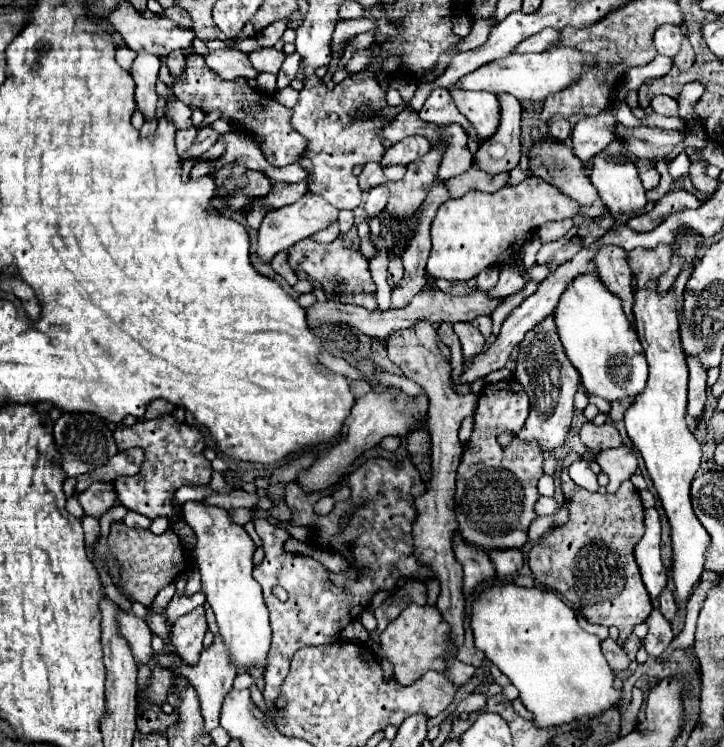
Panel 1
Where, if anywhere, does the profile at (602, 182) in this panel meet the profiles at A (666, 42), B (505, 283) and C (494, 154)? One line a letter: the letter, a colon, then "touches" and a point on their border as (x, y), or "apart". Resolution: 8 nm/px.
A: apart
B: apart
C: apart

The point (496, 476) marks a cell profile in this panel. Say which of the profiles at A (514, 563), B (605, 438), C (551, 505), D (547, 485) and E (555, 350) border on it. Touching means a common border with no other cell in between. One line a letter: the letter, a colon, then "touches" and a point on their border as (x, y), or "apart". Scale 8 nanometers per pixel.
A: touches (503, 549)
B: apart
C: touches (535, 505)
D: touches (537, 484)
E: touches (528, 399)

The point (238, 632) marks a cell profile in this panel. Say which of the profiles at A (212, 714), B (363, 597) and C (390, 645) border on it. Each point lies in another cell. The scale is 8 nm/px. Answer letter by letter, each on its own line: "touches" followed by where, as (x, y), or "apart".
A: touches (220, 638)
B: touches (268, 615)
C: apart

